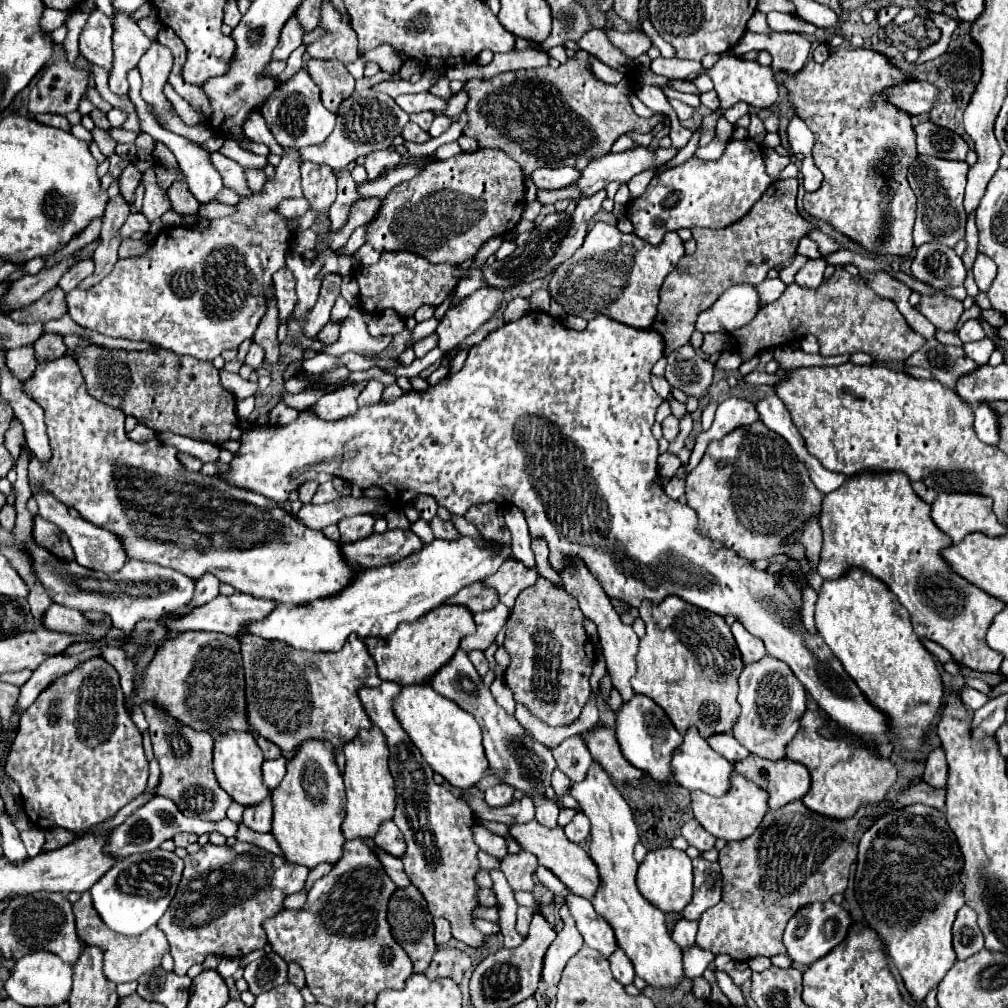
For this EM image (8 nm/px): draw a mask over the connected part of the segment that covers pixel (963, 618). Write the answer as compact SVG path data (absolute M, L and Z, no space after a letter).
M860 472L852 478L846 478L844 486L824 496L820 526L824 532L822 556L818 562L818 574L824 580L840 578L850 568L862 568L872 576L884 580L884 584L898 596L904 608L910 614L914 632L920 638L934 640L942 644L950 654L978 672L998 672L1002 654L992 650L984 636L992 618L1006 606L1004 602L984 594L970 582L964 582L958 574L952 574L950 566L940 558L940 550L952 540L932 522L930 506L914 492L910 478L902 472Z

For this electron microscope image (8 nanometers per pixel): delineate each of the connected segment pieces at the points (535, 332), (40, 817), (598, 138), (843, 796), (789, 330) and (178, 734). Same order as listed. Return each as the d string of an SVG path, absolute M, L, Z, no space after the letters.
M530 310L520 320L506 322L504 326L494 330L490 336L486 336L480 344L472 346L464 368L458 374L448 376L446 380L440 380L438 384L430 386L430 390L426 390L426 392L412 390L408 394L402 394L394 402L380 402L380 404L374 404L374 406L360 408L358 414L354 414L350 418L344 418L344 420L336 420L336 422L324 422L324 420L316 418L310 412L302 412L300 418L294 420L292 424L276 426L276 428L274 426L260 426L260 428L244 434L240 438L242 444L240 444L238 452L234 454L234 458L230 462L230 470L224 472L224 474L216 474L216 476L222 478L224 482L228 482L230 486L258 492L258 494L270 498L276 504L284 504L288 500L288 494L292 490L296 490L300 484L304 484L306 480L328 482L332 476L342 476L344 480L348 480L352 484L358 484L360 488L368 488L372 484L380 486L386 492L388 502L394 504L394 506L412 504L418 494L432 494L438 500L440 506L446 506L452 514L460 514L460 516L464 516L466 510L472 504L482 504L482 502L514 504L520 510L524 510L532 538L546 538L546 542L550 546L550 564L552 564L554 570L562 570L564 568L564 556L578 556L578 558L584 558L586 566L590 568L594 578L600 580L604 592L610 598L624 600L624 602L628 602L634 608L638 608L642 600L662 602L666 596L674 594L674 596L680 596L682 600L686 600L686 602L690 602L690 604L694 604L698 608L704 608L708 612L714 612L714 614L720 614L720 616L732 614L736 620L740 620L740 624L744 628L748 628L748 632L752 632L756 638L760 638L764 642L764 646L766 646L766 650L768 650L768 654L772 658L778 658L778 660L786 662L792 668L792 672L802 682L806 692L810 692L810 696L818 702L818 706L828 714L828 718L832 722L836 722L838 726L842 726L844 730L850 730L854 734L886 736L888 724L890 724L888 714L884 714L882 710L878 710L874 704L868 702L864 692L844 672L840 660L832 654L832 650L828 650L828 646L824 644L822 636L812 636L804 628L804 624L800 620L800 614L792 606L788 594L778 586L776 576L760 572L760 570L754 570L750 566L750 562L740 558L740 556L736 556L736 552L732 548L726 548L720 542L714 542L714 540L708 540L708 538L700 536L696 532L696 526L698 526L696 512L690 506L680 504L678 500L668 498L664 490L654 486L654 480L656 480L656 474L658 474L658 468L656 468L658 440L652 436L652 424L654 424L656 408L660 406L662 398L650 386L650 372L652 372L652 366L662 356L664 356L664 338L656 330L652 330L652 328L636 330L632 326L624 326L622 322L616 322L616 320L606 318L604 314L600 314L600 316L592 318L584 330L572 330L572 328L566 328L560 320L552 318L548 312Z
M102 656L88 658L40 692L36 702L22 714L18 736L6 760L6 772L20 784L22 806L32 826L40 830L60 826L82 832L112 818L122 806L146 790L148 760L142 748L142 734L128 714L120 674Z
M578 50L574 58L568 58L568 62L566 62L566 64L562 64L560 68L556 68L556 70L554 70L554 68L550 68L550 66L544 66L544 68L536 68L536 70L502 72L502 74L492 76L490 80L478 80L478 78L474 78L474 80L466 82L466 84L464 84L464 90L470 94L470 100L468 100L468 104L466 104L468 124L466 124L466 128L464 128L464 134L466 134L466 136L476 138L480 148L500 148L500 150L504 150L504 152L506 152L512 160L516 160L516 162L520 164L520 168L522 168L524 176L530 176L534 170L538 170L538 168L542 168L542 166L546 166L546 168L558 168L558 160L560 160L560 166L572 166L572 168L576 168L576 170L584 170L584 168L590 164L590 160L606 156L606 154L610 152L612 144L614 144L614 142L616 142L622 134L626 134L626 132L640 132L640 134L648 134L648 132L650 132L650 130L652 130L658 122L664 122L664 120L668 118L666 114L654 114L652 118L640 118L640 116L634 112L632 104L630 104L630 96L636 92L634 82L626 76L620 84L606 84L606 82L598 80L598 78L592 74L592 62L590 62L590 60L592 60L592 54L590 54L590 52L586 52L586 50Z
M808 710L804 714L800 730L808 730L808 734L794 736L794 740L786 746L786 758L804 764L810 772L812 786L802 798L804 806L832 820L848 820L866 802L882 802L886 798L888 790L896 782L896 768L890 760L878 760L876 754L872 754L872 750L866 746L852 750L852 746L848 746L844 740L838 742L820 738L820 734L816 734L820 722L824 722L824 716L820 716L820 712Z
M836 270L832 278L816 290L792 282L784 294L764 306L748 326L734 330L732 338L736 340L736 350L742 360L752 360L762 350L786 346L808 332L818 336L822 356L866 352L878 362L904 362L926 344L926 340L910 328L894 302L880 298L860 276L850 276L846 270Z
M144 702L142 712L146 714L146 720L150 724L154 756L160 762L162 770L158 794L172 798L178 810L186 816L200 818L206 822L220 822L222 818L226 818L226 810L232 804L232 798L220 788L212 772L212 736L208 732L198 732L178 722L154 702Z

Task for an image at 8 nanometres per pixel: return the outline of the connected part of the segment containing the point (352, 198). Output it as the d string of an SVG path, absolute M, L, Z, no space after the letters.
M342 168L338 174L340 174L340 178L338 178L338 198L330 206L330 210L348 210L348 206L358 200L356 182L352 180L348 168Z

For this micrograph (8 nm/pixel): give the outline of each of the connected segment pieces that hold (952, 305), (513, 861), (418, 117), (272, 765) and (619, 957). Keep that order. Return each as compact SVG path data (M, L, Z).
M944 294L938 296L922 296L920 304L916 306L938 330L954 332L964 308L962 302L946 298Z
M520 850L518 854L506 854L500 860L500 870L504 872L510 888L514 892L534 892L534 872L538 868L538 860L534 854Z
M426 110L426 112L418 112L418 114L410 114L410 120L416 122L422 130L428 130L432 120L434 120L434 112L432 110Z
M280 758L280 760L266 760L262 764L262 778L264 778L264 784L270 790L280 784L284 774L286 774L286 760L284 758Z
M616 948L614 950L614 954L608 958L610 960L610 964L612 964L612 974L614 974L614 978L620 982L620 984L632 984L632 980L634 980L634 966L632 966L632 962L628 960L628 956L624 954L624 950L622 948Z

